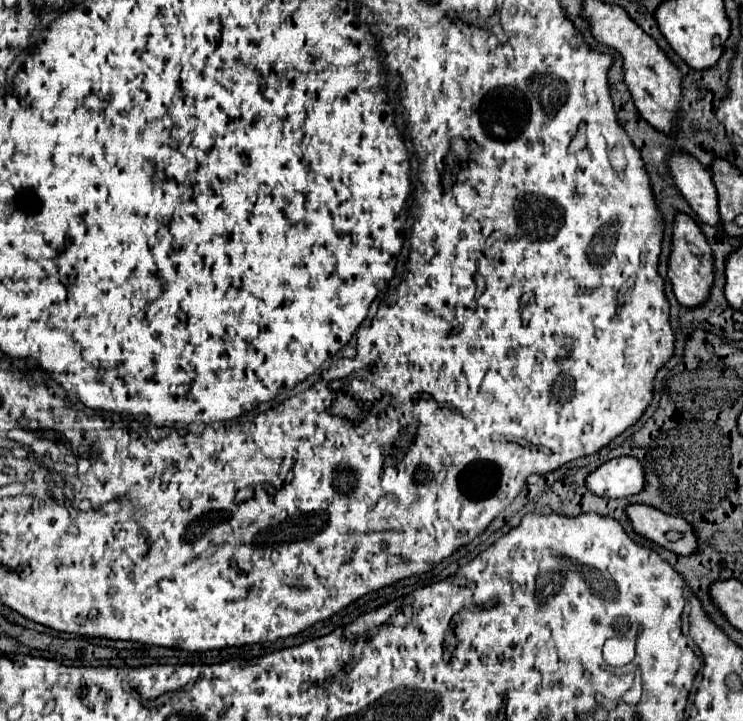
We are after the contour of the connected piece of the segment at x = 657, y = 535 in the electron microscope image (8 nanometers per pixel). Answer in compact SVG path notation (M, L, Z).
M628 505L626 515L640 537L680 555L696 551L696 537L684 517L666 515L648 505Z

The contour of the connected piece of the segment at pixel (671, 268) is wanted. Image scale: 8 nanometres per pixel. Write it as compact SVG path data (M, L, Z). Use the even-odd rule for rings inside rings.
M678 211L674 215L672 223L672 243L670 243L670 259L668 259L668 279L672 281L674 295L682 307L700 305L706 301L712 279L714 279L714 267L712 267L712 251L706 243L706 237L702 235L700 227L694 223L692 217ZM692 249L698 249L700 255L696 255Z

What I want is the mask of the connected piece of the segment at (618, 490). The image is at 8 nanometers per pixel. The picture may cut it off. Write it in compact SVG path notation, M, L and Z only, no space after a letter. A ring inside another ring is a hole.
M618 457L594 469L586 485L598 497L628 497L644 489L644 471L634 457Z

